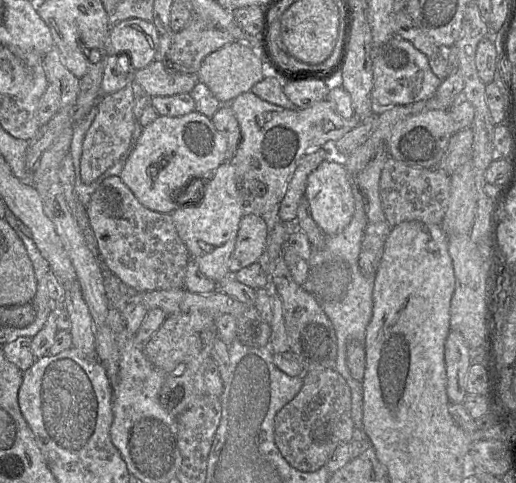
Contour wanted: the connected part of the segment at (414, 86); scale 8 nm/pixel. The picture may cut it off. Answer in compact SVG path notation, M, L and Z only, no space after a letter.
M399 36L392 37L386 44L380 47L374 48L374 44L373 44L372 71L373 71L373 86L371 90L372 101L374 102L374 105L376 107L382 108L382 109L390 108L392 106L408 105L408 104L412 104L412 103L416 103L420 101L427 101L435 96L437 88L442 83L442 80L440 80L431 70L429 66L429 58L425 54L420 52L418 49L416 49L411 42L404 40Z

